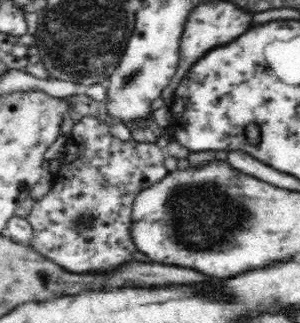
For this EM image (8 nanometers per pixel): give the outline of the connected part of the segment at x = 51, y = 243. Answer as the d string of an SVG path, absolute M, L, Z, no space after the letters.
M95 116L76 120L71 137L67 139L67 151L60 159L61 168L54 177L54 187L45 197L35 200L33 209L26 217L34 229L34 236L27 244L71 273L105 273L117 269L117 265L131 261L135 245L129 236L129 225L135 195L167 175L164 168L166 157L165 151L156 143L116 139L115 135L111 135L109 126Z

